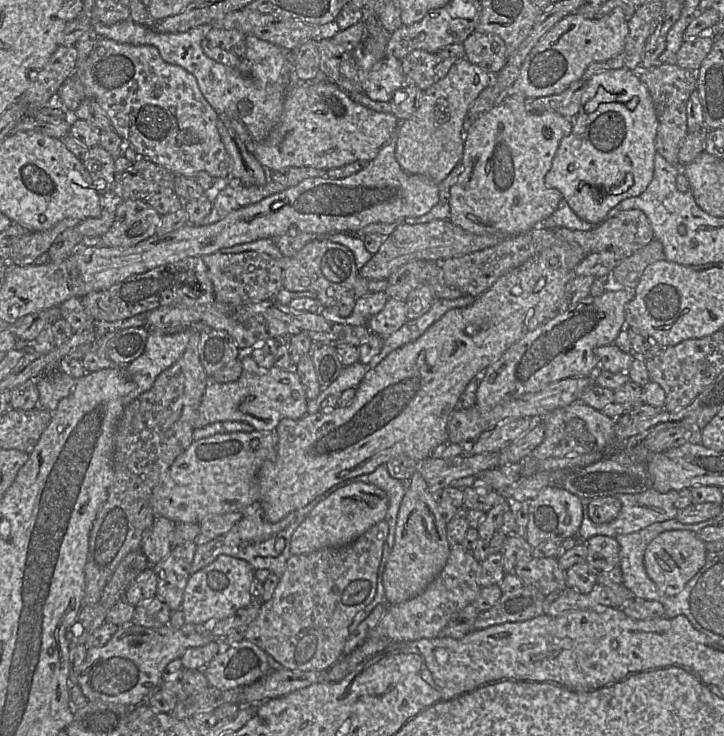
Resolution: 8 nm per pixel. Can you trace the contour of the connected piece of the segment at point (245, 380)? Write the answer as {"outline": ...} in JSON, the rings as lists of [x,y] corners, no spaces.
{"outline":[[[244,353],[243,371],[237,381],[210,382],[202,397],[193,428],[198,429],[216,422],[245,422],[261,432],[272,432],[282,419],[300,419],[308,411],[308,398],[301,380],[293,368],[260,367],[249,353]]]}

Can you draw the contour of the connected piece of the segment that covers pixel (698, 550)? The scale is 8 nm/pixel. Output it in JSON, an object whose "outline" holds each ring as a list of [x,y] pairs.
{"outline":[[[669,530],[662,532],[647,546],[644,566],[649,578],[666,595],[676,595],[706,563],[706,543],[696,533],[689,530]]]}

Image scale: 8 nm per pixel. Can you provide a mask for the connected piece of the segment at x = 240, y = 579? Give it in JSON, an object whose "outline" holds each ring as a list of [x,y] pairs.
{"outline":[[[225,554],[189,576],[184,590],[181,611],[186,624],[212,624],[233,615],[238,609],[253,603],[250,587],[255,569],[246,561]]]}

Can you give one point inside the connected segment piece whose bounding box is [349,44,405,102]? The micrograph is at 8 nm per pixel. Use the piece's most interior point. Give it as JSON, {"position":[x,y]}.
{"position":[385,77]}

